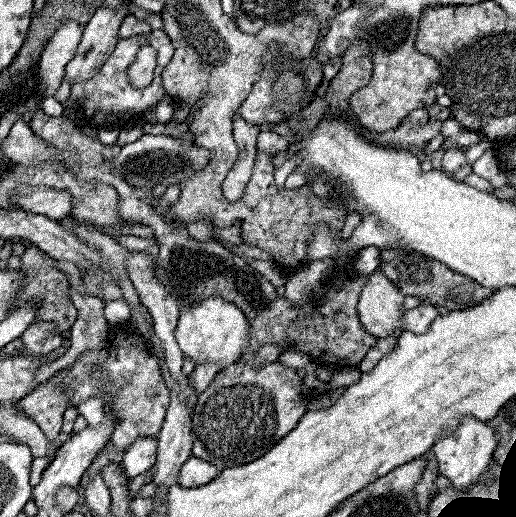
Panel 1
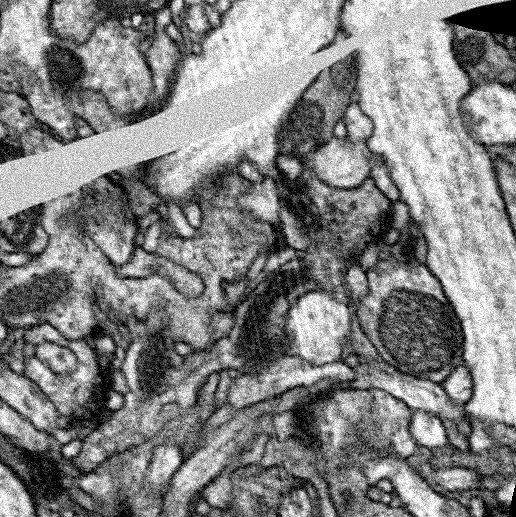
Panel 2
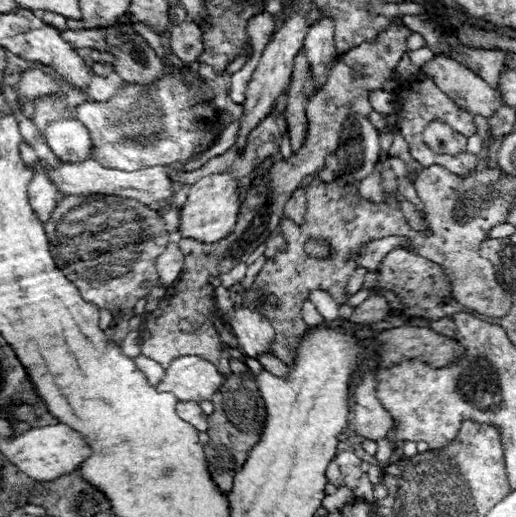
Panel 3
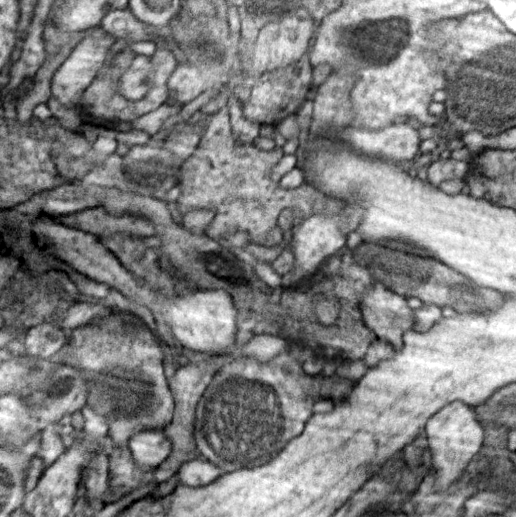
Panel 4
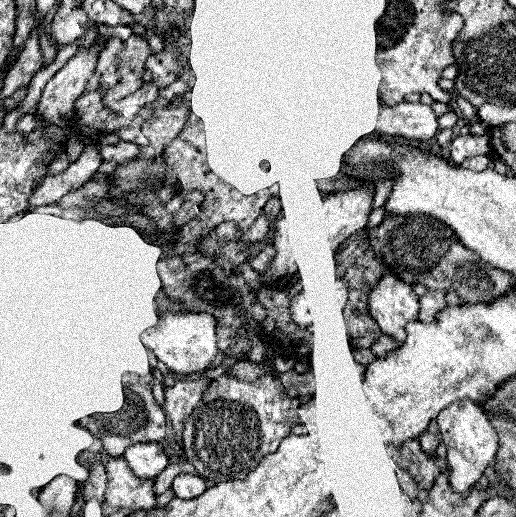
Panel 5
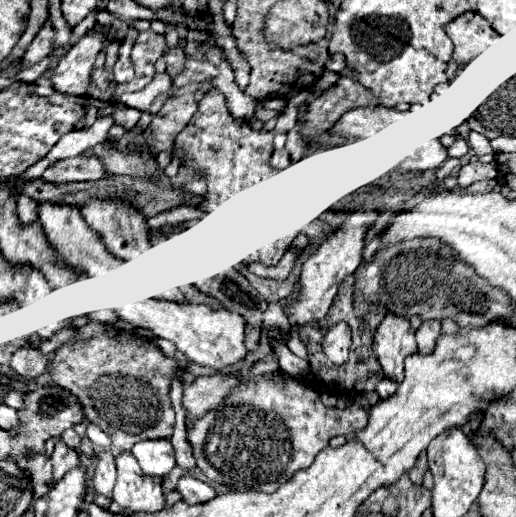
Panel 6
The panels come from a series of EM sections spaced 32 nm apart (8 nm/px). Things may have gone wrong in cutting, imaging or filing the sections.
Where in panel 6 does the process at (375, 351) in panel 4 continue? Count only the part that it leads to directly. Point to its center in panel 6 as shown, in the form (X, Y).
(386, 387)

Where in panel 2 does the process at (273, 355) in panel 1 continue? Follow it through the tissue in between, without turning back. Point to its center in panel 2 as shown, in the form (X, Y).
(356, 281)

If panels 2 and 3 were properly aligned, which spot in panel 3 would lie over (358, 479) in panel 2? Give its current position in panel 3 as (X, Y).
(132, 78)

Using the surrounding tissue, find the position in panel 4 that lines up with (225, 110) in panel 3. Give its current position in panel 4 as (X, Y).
(112, 306)

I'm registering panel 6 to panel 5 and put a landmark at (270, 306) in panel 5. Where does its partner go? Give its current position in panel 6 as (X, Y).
(310, 345)

